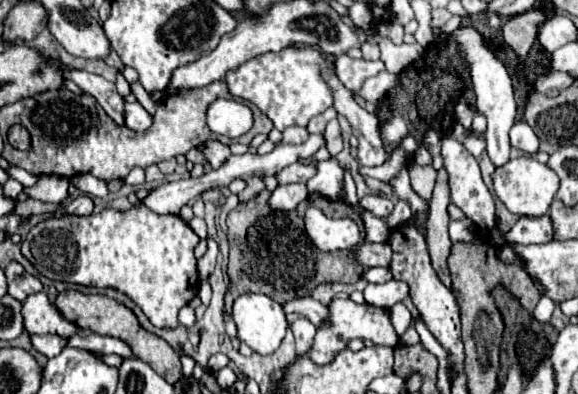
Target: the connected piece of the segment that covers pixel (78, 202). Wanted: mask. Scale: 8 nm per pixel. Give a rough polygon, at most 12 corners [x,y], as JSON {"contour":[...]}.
{"contour":[[77,196],[67,206],[67,214],[89,216],[93,202]]}

